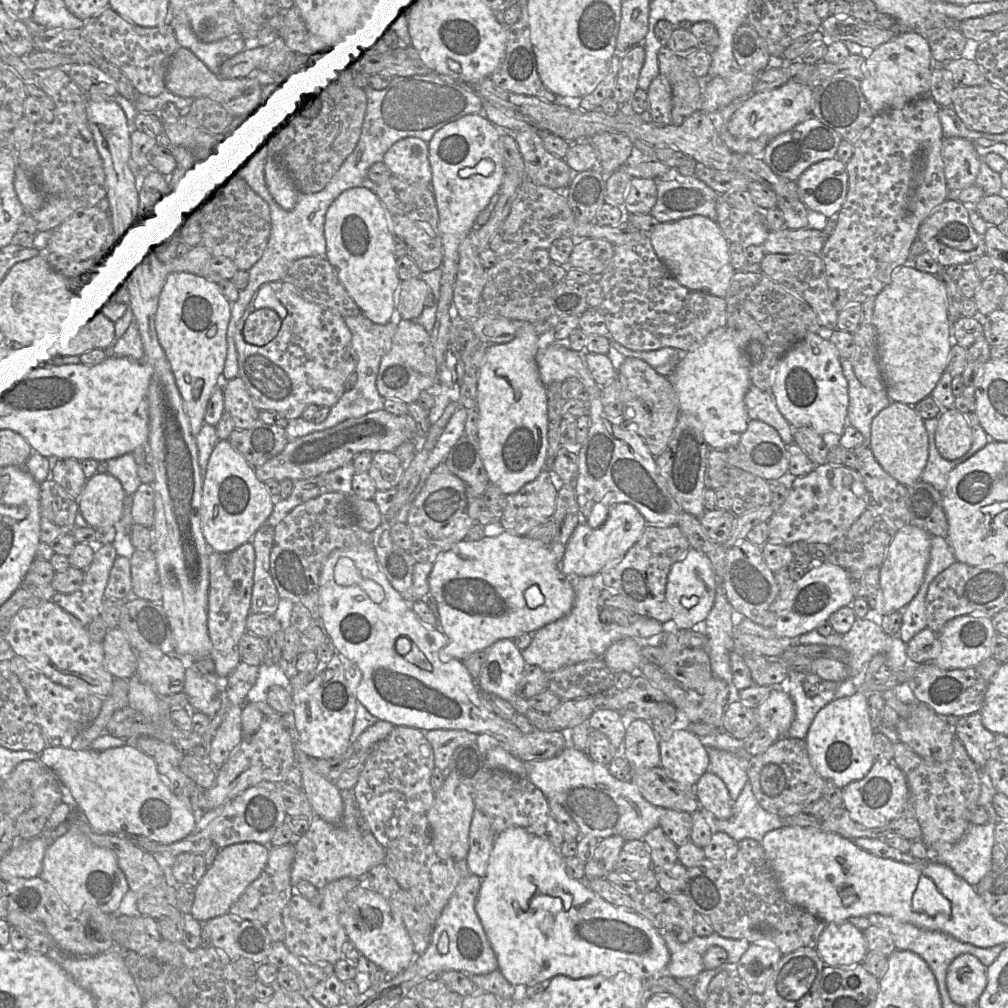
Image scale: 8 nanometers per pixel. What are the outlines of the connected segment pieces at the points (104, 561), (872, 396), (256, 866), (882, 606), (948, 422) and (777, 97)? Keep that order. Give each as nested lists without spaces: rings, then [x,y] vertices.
[[[112,544],[95,546],[93,561],[84,571],[81,587],[70,594],[56,592],[52,601],[87,627],[100,616],[104,591],[117,556]]]
[[[842,359],[841,366],[848,381],[849,391],[846,423],[863,435],[867,448],[870,446],[872,420],[881,410],[889,406],[892,400],[884,391],[875,392],[863,386],[857,379],[849,359]]]
[[[243,842],[232,844],[219,849],[216,858],[204,877],[195,886],[195,897],[190,913],[200,923],[229,913],[230,907],[238,900],[247,887],[256,880],[266,866],[269,856],[269,846],[264,846],[256,842]]]
[[[906,525],[896,532],[880,567],[880,590],[875,597],[875,608],[870,608],[868,615],[863,619],[882,617],[904,610],[911,602],[924,580],[930,560],[931,536],[926,530],[915,525]]]
[[[951,408],[939,418],[934,438],[940,455],[953,461],[969,451],[973,432],[965,415]]]
[[[794,81],[772,90],[753,92],[734,112],[727,130],[735,138],[756,139],[766,136],[772,139],[812,116],[812,103],[813,89],[809,85]]]

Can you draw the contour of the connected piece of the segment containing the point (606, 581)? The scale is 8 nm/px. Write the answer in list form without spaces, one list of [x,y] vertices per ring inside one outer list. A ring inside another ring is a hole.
[[[647,524],[642,536],[619,561],[601,572],[603,587],[615,589],[632,607],[633,613],[653,618],[660,623],[672,619],[665,591],[672,565],[682,559],[690,543],[677,525],[657,527]]]

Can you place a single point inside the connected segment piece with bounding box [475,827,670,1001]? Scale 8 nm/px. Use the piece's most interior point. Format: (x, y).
(540, 923)

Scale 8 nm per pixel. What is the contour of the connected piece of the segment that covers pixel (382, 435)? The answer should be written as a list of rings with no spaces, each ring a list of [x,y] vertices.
[[[386,410],[345,420],[336,426],[290,440],[284,450],[261,466],[254,467],[262,482],[284,479],[293,481],[315,477],[352,462],[361,452],[394,452],[402,443],[414,441],[419,427],[410,414],[394,415]]]

